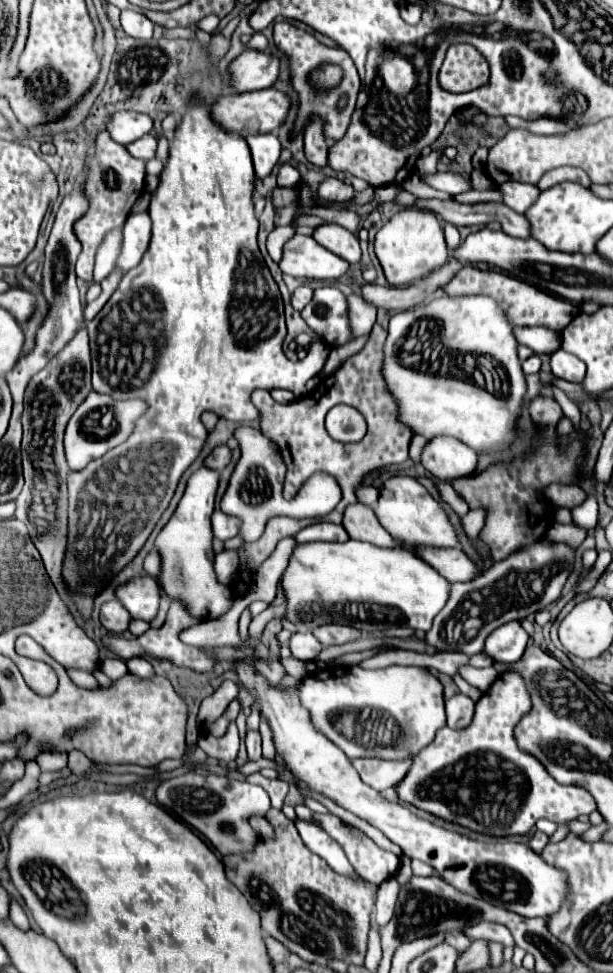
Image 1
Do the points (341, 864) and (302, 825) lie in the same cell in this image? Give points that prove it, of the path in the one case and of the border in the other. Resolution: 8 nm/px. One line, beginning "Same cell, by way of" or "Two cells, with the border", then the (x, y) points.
Same cell, by way of (321, 848)

